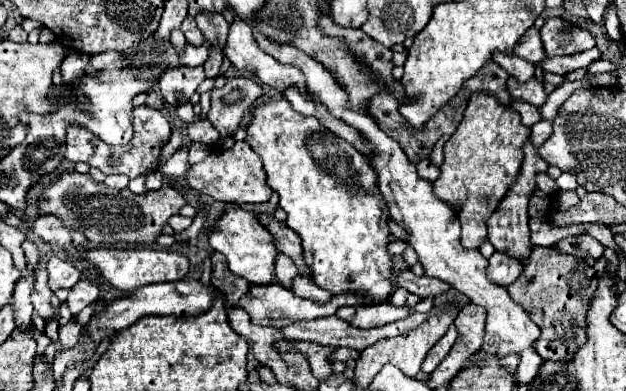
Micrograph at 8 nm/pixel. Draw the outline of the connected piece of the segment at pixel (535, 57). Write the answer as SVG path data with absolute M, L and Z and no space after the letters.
M531 27L515 45L513 49L515 55L523 57L525 61L529 63L541 63L547 59L545 55L545 49L543 49L543 41L541 41L541 35L539 35L539 29Z

